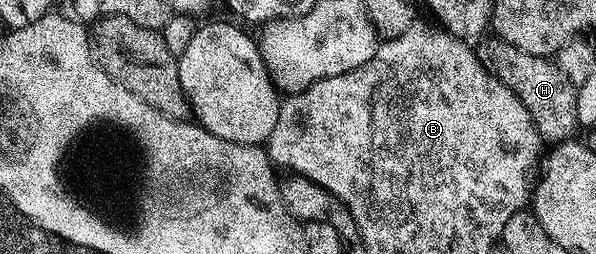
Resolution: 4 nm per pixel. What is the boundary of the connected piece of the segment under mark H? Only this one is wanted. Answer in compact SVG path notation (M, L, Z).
M495 34L481 39L475 45L474 51L482 66L486 66L488 72L493 72L518 97L522 106L526 106L536 131L545 141L563 142L577 135L575 133L579 125L577 87L563 73L555 59L526 54L526 50L510 46L510 42L501 40Z

